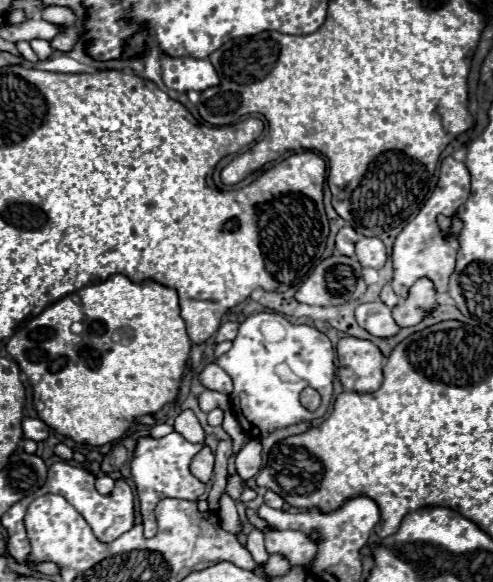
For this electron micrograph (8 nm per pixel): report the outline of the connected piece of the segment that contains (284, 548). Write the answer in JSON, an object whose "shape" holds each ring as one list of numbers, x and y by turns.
{"shape":[[268,530,264,544,268,554,282,554,290,566,306,566,316,552,316,544,296,530]]}

